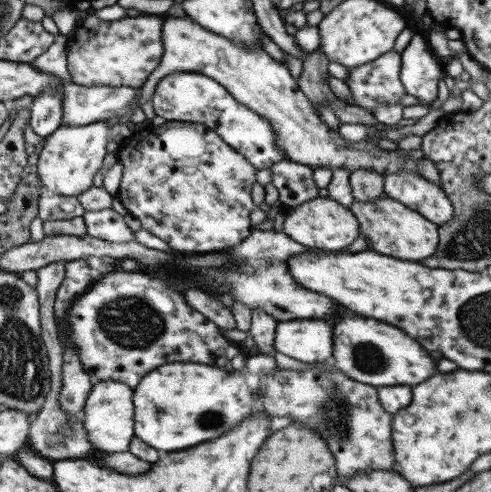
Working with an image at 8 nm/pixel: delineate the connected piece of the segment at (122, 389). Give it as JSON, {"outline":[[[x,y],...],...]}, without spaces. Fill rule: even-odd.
{"outline":[[[106,380],[93,385],[82,411],[82,422],[86,428],[88,440],[92,442],[95,450],[108,452],[108,454],[129,450],[130,440],[135,437],[133,427],[135,411],[132,396],[133,389],[124,382]]]}

